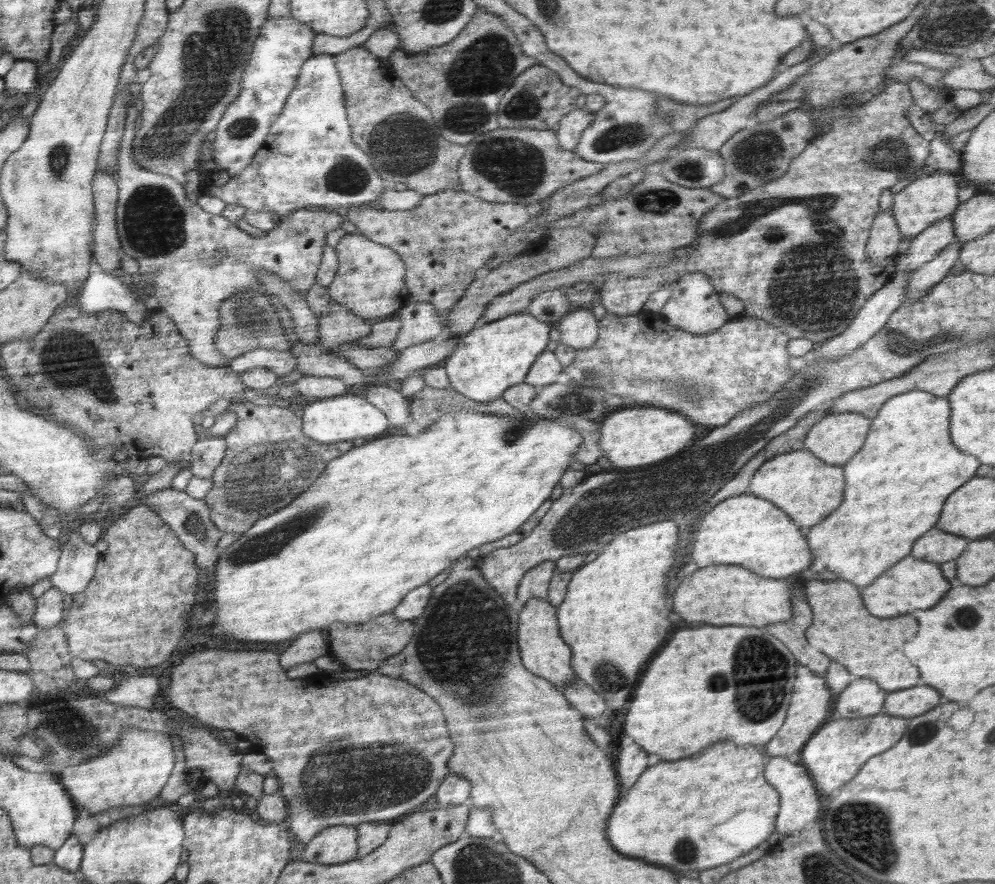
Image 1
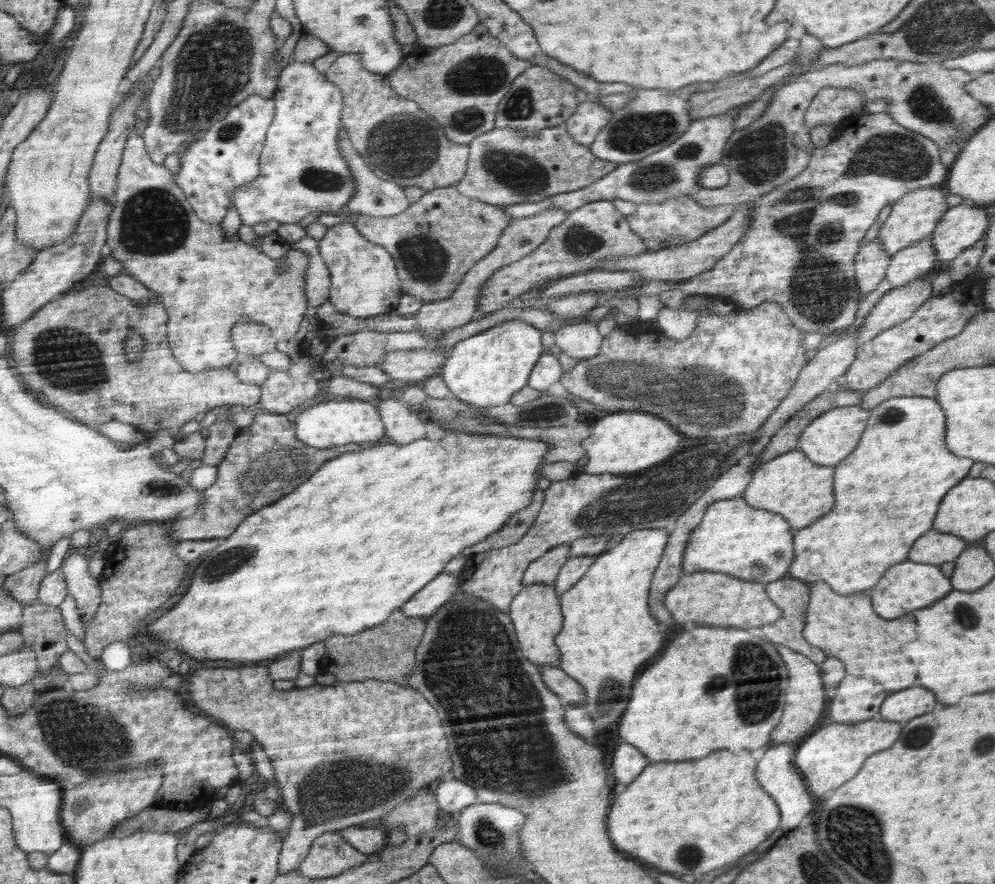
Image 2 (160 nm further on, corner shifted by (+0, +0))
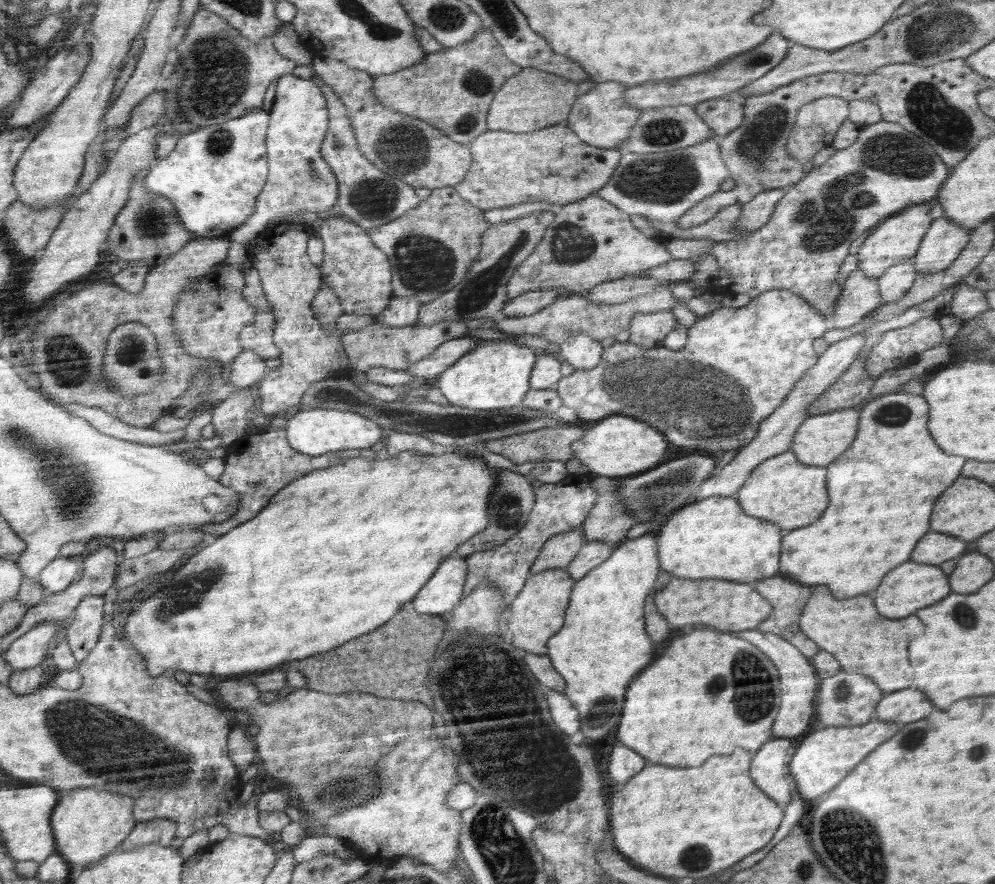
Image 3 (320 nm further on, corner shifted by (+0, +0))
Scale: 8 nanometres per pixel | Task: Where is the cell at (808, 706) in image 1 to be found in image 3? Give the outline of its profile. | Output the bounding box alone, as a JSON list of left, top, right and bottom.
[736,628,820,738]

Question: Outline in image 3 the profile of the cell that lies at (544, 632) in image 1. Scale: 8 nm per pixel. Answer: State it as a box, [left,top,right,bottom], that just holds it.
[506,567,575,655]

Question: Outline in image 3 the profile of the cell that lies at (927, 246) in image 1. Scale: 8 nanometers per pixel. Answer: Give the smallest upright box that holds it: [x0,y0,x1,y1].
[878,257,916,305]

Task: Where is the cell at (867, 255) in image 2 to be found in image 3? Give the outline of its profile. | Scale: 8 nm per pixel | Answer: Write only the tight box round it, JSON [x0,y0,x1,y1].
[831,268,881,328]

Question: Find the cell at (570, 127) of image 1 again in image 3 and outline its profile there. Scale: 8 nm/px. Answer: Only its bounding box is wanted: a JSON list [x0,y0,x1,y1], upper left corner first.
[565,81,642,148]

